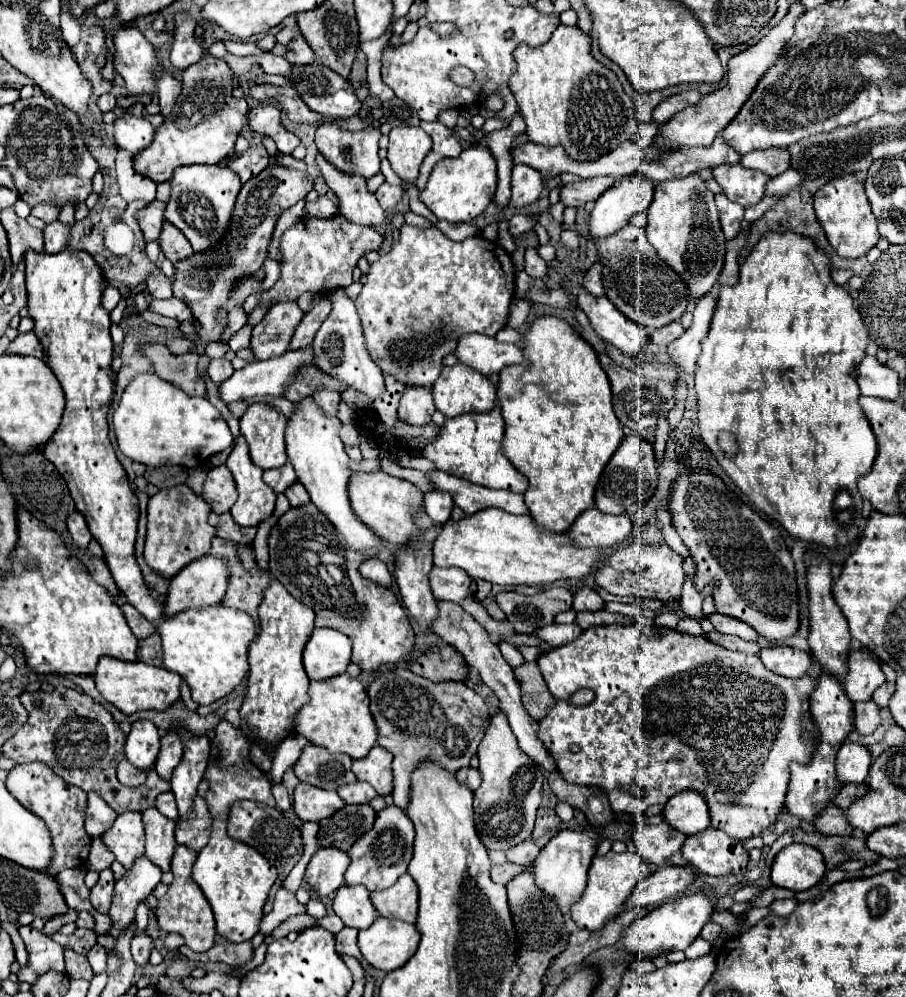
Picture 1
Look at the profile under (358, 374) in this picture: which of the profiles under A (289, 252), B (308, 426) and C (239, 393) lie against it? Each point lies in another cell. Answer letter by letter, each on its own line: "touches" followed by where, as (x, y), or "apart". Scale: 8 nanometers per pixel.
A: touches (335, 289)
B: apart
C: touches (313, 354)

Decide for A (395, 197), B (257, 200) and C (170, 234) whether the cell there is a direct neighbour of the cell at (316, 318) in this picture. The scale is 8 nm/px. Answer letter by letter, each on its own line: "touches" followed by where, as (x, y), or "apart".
A: apart
B: apart
C: apart

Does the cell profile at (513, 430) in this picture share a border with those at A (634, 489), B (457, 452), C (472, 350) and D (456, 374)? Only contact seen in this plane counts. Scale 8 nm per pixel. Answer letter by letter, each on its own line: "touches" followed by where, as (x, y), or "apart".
A: touches (603, 469)
B: touches (505, 455)
C: touches (513, 364)
D: touches (496, 395)

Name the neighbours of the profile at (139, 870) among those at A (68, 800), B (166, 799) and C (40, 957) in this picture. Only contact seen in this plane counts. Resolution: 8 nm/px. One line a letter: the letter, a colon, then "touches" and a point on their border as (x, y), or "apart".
A: apart
B: apart
C: apart

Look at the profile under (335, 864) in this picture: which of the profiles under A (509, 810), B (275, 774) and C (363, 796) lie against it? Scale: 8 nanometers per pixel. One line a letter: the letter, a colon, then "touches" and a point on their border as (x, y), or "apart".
A: apart
B: apart
C: apart

